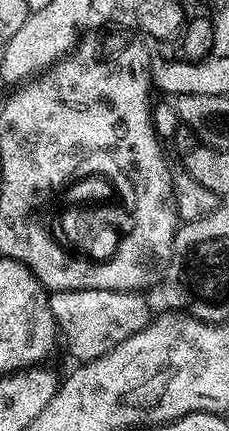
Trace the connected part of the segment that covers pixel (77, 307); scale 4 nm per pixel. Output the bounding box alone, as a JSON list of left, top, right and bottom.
[51,289,153,364]

